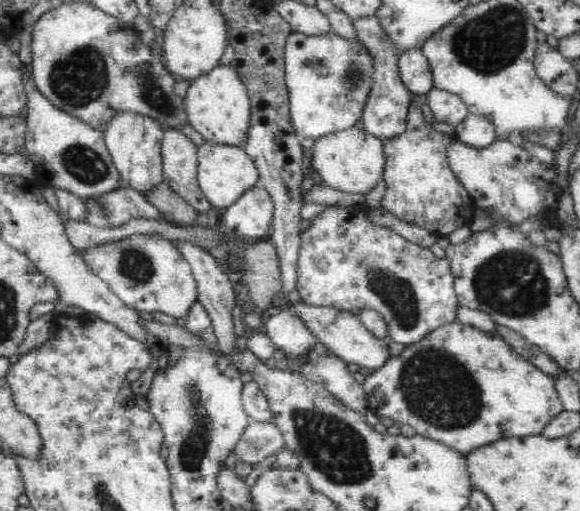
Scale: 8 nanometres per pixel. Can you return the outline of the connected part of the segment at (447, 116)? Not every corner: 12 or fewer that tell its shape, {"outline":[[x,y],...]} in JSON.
{"outline":[[432,88],[426,97],[433,117],[458,125],[469,114],[460,97]]}

